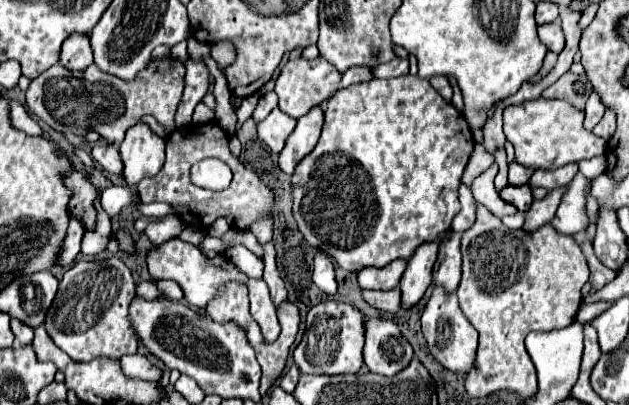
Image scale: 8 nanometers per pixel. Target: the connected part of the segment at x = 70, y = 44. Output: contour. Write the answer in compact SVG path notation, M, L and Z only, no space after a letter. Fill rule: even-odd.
M74 33L68 37L60 51L60 63L70 71L84 71L88 65L92 65L92 49L88 35Z

